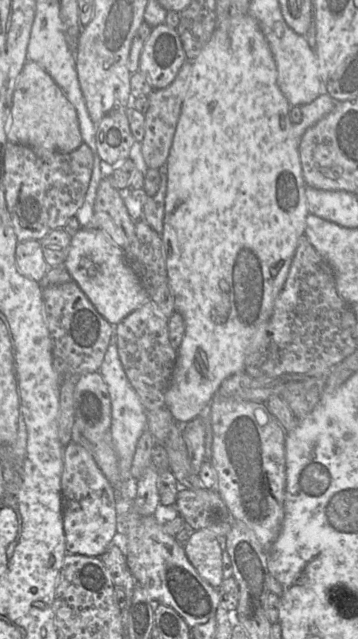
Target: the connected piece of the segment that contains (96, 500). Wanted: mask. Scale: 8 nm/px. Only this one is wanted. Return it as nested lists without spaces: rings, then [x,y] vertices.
[[[71,441],[64,448],[61,477],[63,529],[67,554],[100,557],[117,532],[117,493],[110,485],[91,453]]]

